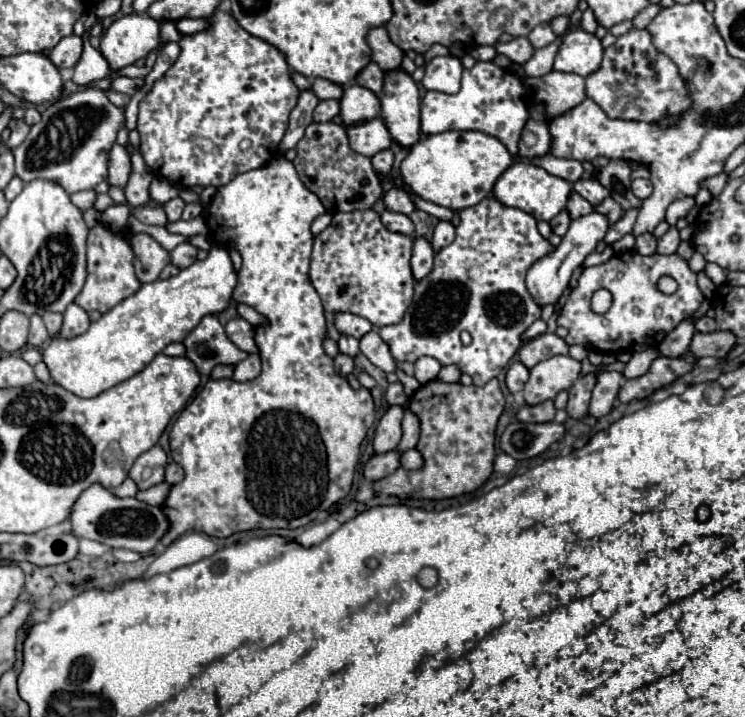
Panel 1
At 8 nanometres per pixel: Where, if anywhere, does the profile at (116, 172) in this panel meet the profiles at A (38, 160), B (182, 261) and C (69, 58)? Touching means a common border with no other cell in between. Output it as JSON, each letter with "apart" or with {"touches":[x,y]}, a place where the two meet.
{"A":{"touches":[107,160]},"B":"apart","C":"apart"}

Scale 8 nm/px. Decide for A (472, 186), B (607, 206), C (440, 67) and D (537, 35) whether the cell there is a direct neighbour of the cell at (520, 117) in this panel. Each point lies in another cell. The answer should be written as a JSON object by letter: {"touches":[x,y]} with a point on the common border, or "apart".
{"A":{"touches":[482,132]},"B":"apart","C":{"touches":[447,92]},"D":"apart"}

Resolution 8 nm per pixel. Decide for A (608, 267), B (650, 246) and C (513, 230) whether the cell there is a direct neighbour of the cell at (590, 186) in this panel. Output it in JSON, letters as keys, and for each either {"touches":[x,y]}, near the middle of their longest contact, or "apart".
{"A":"apart","B":"apart","C":"apart"}

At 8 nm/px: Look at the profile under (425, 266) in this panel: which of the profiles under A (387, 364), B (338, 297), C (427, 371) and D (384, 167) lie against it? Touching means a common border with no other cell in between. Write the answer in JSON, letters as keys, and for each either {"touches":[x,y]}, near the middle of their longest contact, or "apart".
{"A":"apart","B":{"touches":[409,261]},"C":"apart","D":"apart"}

